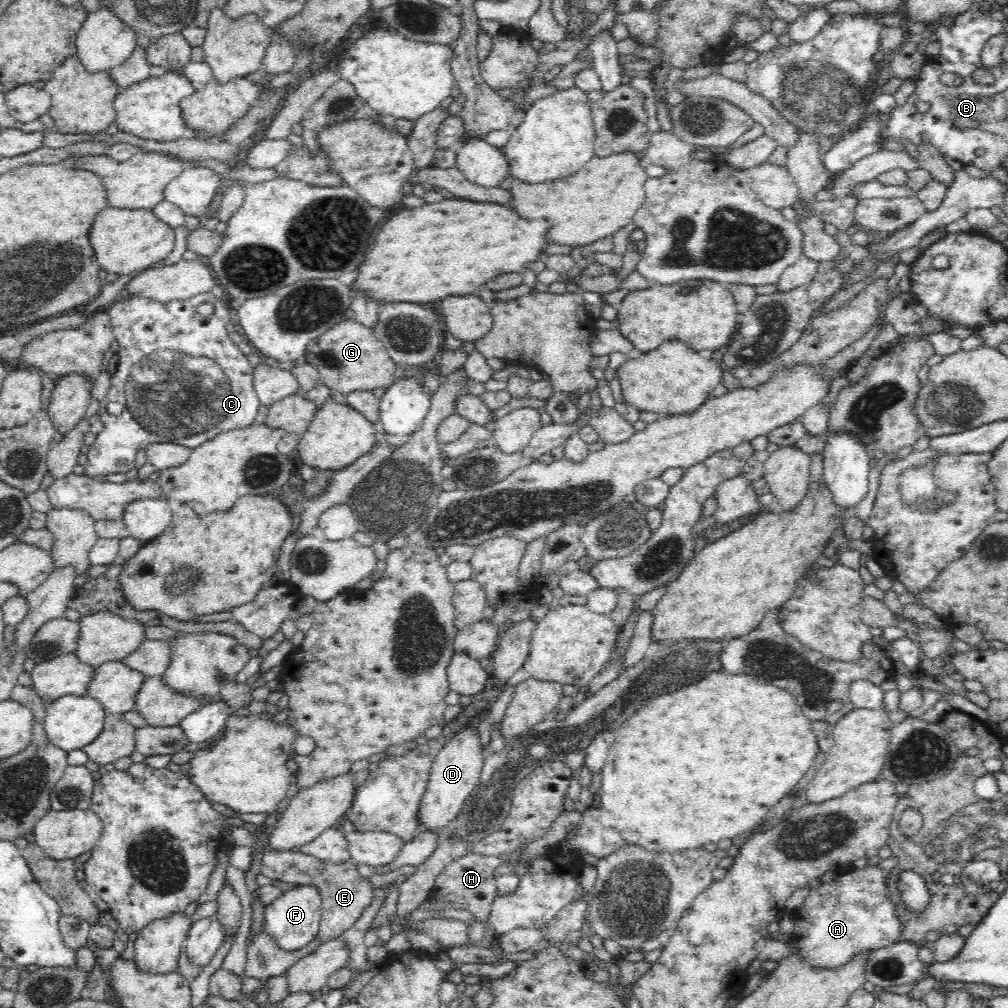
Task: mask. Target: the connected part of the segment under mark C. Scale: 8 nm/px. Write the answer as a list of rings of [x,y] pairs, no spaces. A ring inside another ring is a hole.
[[[206,292],[187,300],[178,300],[163,304],[162,302],[153,302],[150,298],[143,298],[142,296],[132,294],[132,296],[123,295],[117,298],[113,303],[112,308],[107,312],[110,315],[112,330],[114,331],[116,342],[120,345],[120,349],[117,353],[112,355],[106,366],[106,371],[111,375],[111,385],[107,395],[101,400],[99,410],[97,411],[98,416],[100,416],[103,422],[104,429],[96,436],[96,442],[89,446],[89,451],[86,454],[86,475],[94,479],[94,476],[108,476],[108,474],[116,474],[117,472],[126,474],[129,470],[134,468],[134,459],[136,454],[138,454],[138,450],[141,448],[145,449],[150,444],[164,442],[184,445],[193,449],[216,438],[221,433],[246,428],[254,424],[256,414],[258,414],[258,408],[260,408],[261,405],[260,399],[256,394],[256,389],[254,389],[253,372],[255,368],[250,365],[246,355],[240,351],[238,345],[236,345],[228,335],[226,326],[228,326],[228,322],[234,320],[234,318],[230,318],[225,298],[217,298],[212,295],[211,292]],[[202,304],[214,305],[214,312],[208,317],[202,316],[202,314],[198,312],[198,306]]]

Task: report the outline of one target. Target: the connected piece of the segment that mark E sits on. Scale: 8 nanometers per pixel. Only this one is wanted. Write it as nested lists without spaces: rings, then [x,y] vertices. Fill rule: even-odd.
[[[266,846],[263,850],[260,874],[264,874],[272,880],[293,882],[294,884],[315,886],[323,898],[324,913],[321,916],[321,924],[316,934],[317,938],[325,942],[346,932],[360,918],[365,908],[372,902],[374,889],[364,877],[358,873],[357,862],[351,858],[343,863],[322,862],[311,854],[302,854],[296,850],[284,851],[272,850]]]

